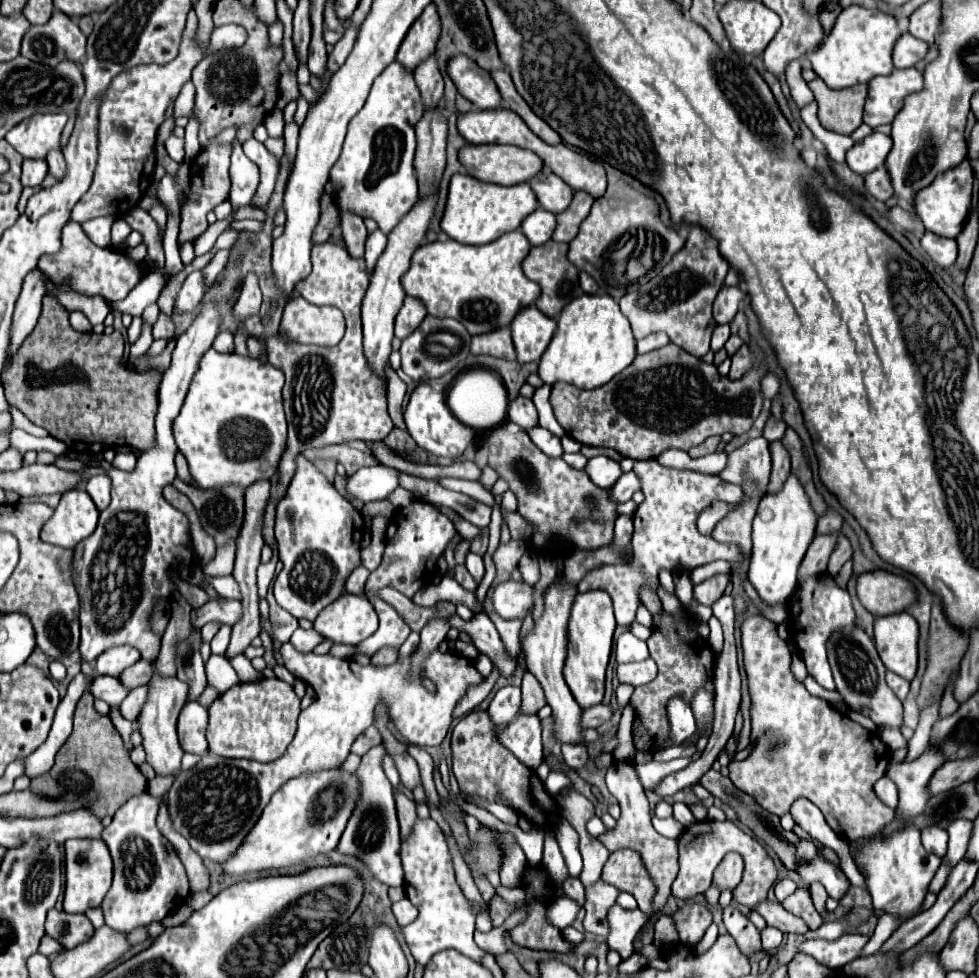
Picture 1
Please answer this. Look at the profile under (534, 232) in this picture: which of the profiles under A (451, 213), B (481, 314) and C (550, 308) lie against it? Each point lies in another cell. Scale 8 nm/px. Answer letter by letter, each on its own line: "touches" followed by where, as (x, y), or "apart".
A: touches (527, 216)
B: touches (526, 237)
C: touches (542, 244)

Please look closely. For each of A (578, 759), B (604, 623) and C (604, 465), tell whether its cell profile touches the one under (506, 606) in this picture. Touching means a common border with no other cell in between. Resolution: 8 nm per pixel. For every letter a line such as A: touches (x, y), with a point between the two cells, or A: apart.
A: apart
B: apart
C: apart

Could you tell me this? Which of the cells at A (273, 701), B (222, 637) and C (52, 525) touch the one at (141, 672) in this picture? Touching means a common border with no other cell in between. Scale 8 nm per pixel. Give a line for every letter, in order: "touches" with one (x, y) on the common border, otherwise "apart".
A: apart
B: apart
C: apart

